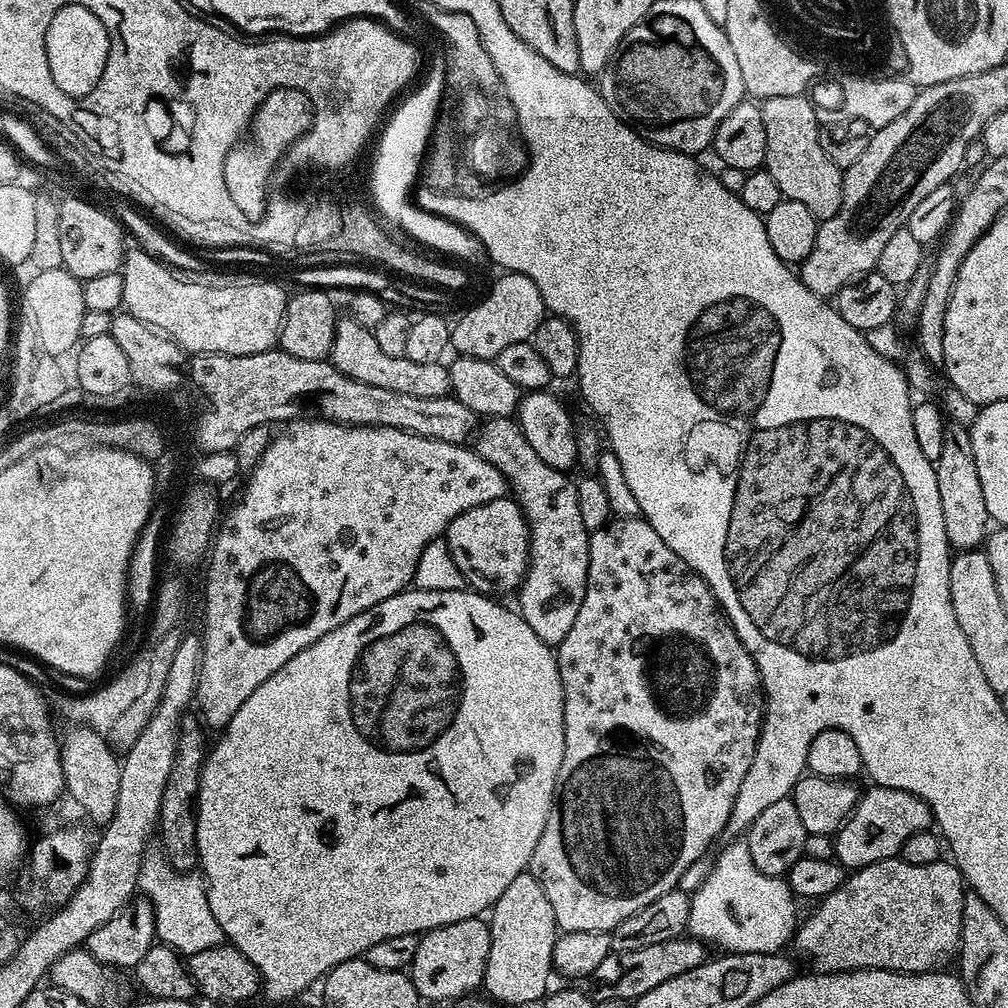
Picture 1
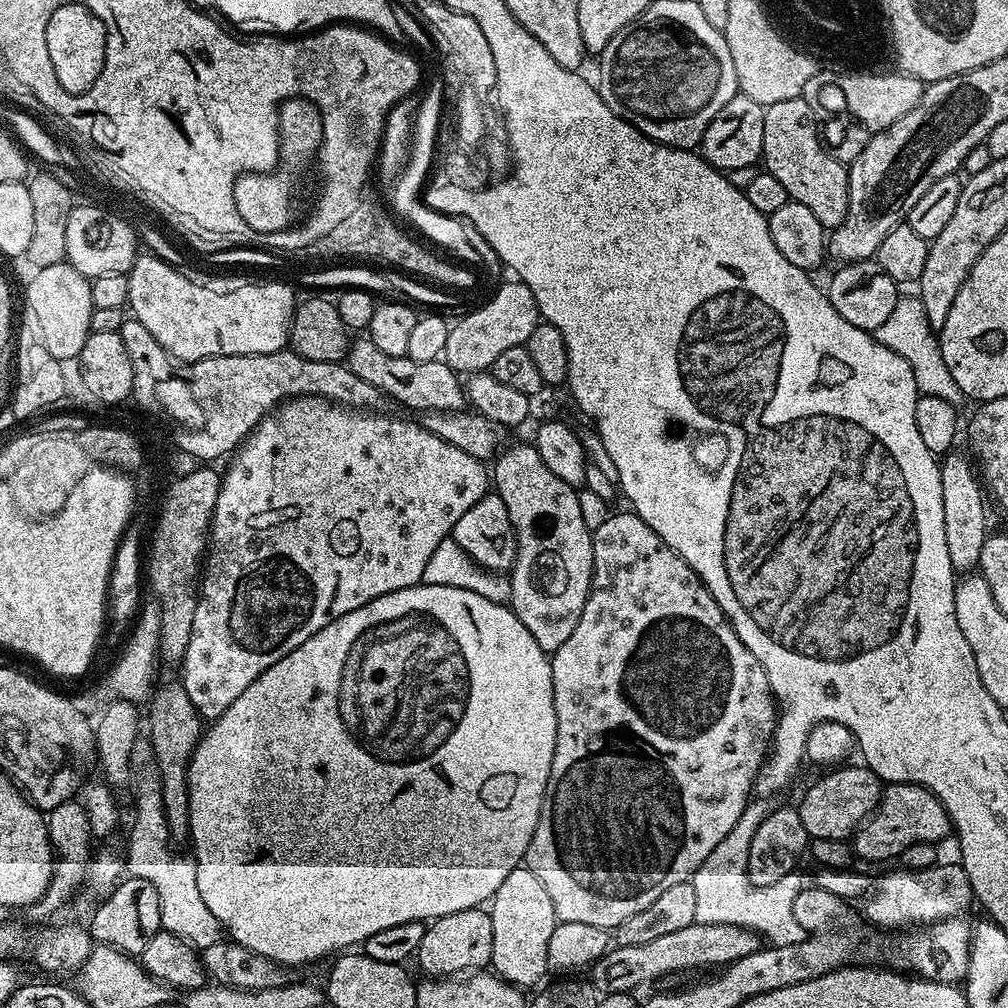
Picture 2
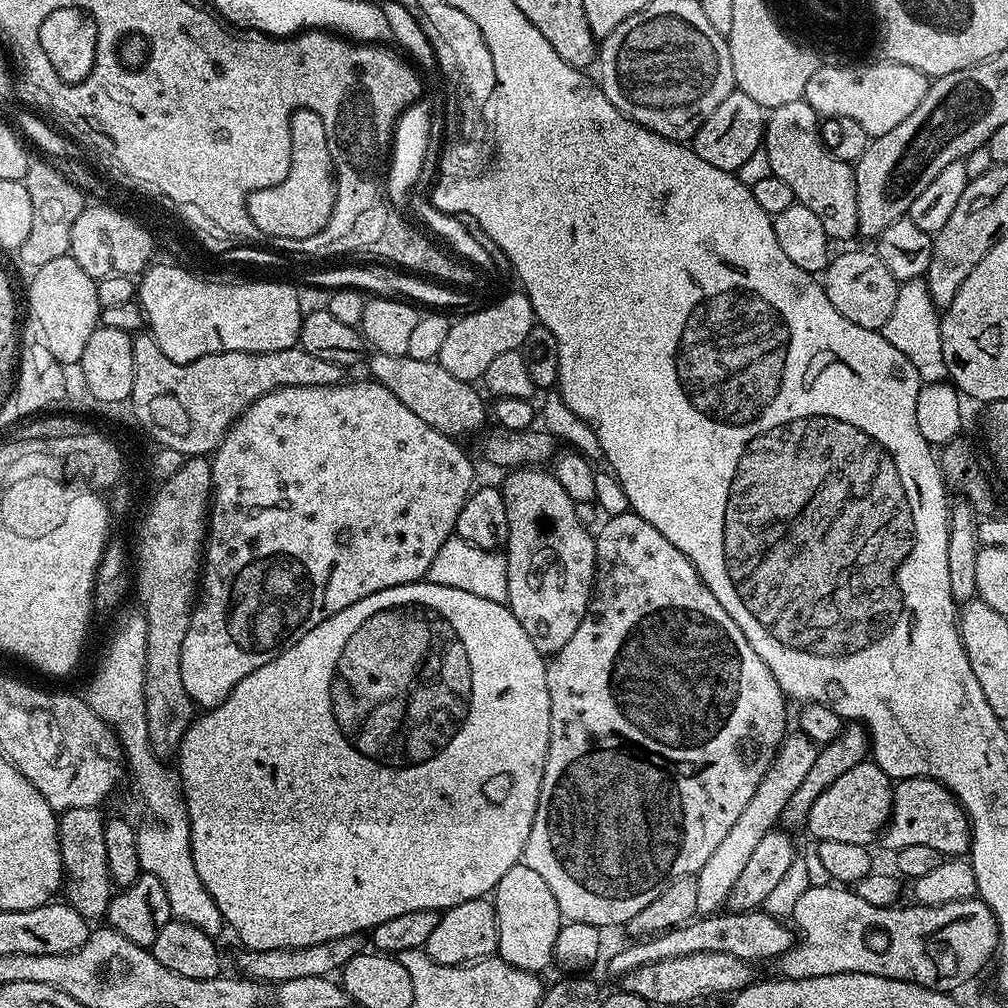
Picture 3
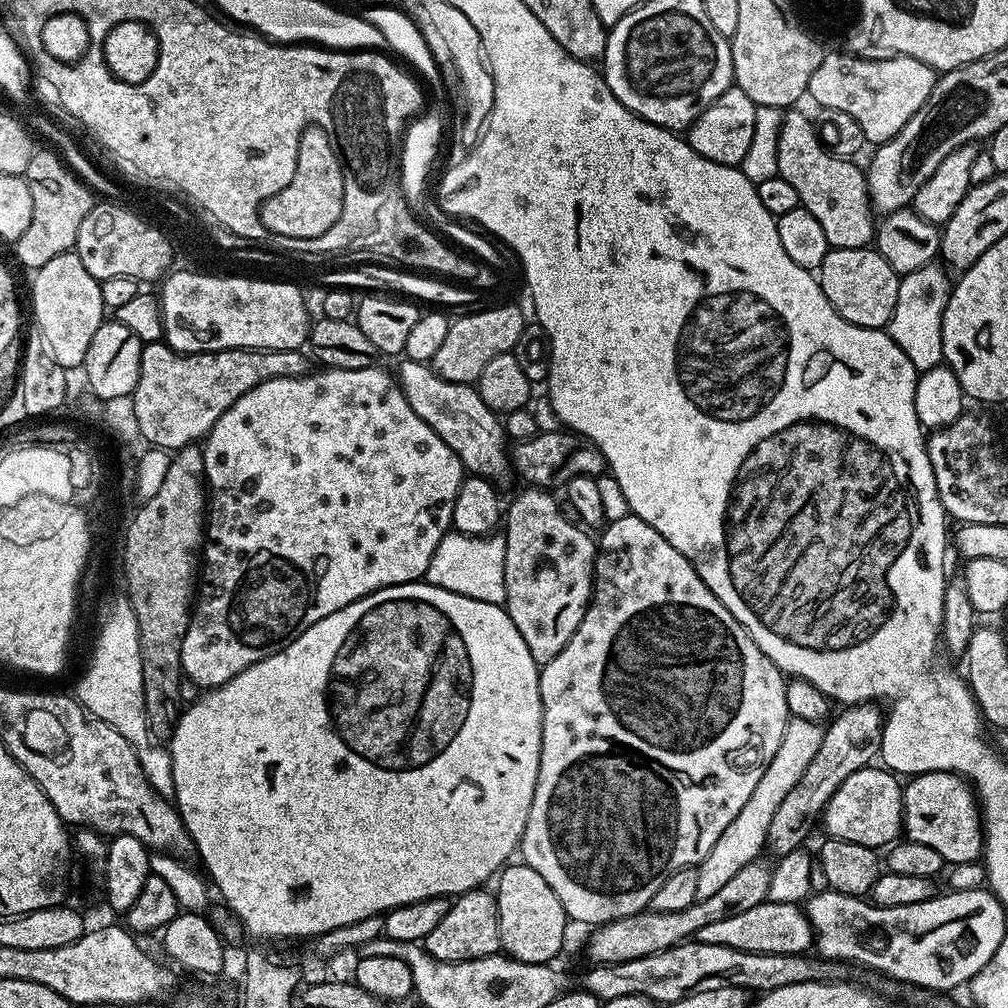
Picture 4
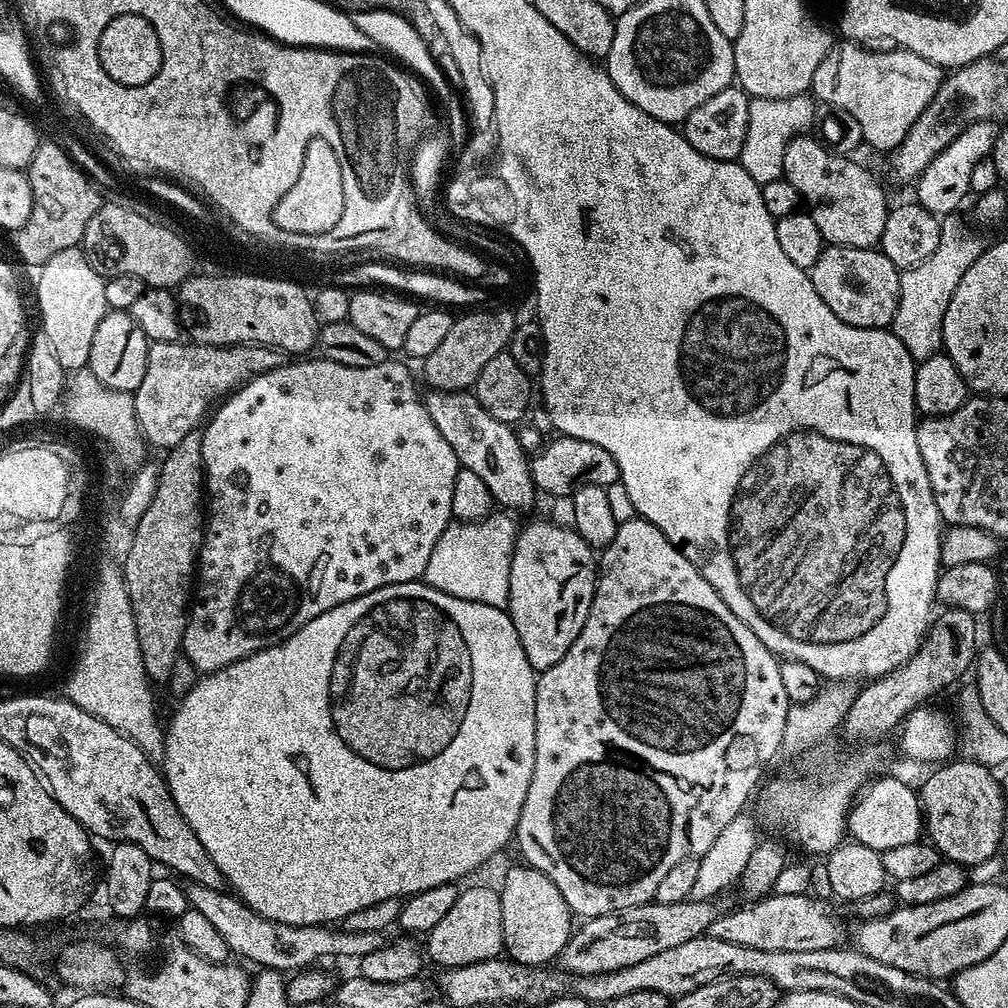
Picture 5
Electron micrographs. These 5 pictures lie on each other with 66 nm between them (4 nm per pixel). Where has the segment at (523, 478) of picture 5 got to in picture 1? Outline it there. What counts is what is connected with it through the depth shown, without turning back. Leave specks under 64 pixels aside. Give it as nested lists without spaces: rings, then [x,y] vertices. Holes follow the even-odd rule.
[[[340,318],[334,330],[334,346],[330,357],[332,365],[346,378],[366,382],[366,386],[383,386],[385,390],[398,390],[398,394],[414,394],[414,398],[438,398],[449,395],[448,370],[440,362],[410,362],[405,356],[382,354],[378,338],[371,328],[358,326],[351,318]]]

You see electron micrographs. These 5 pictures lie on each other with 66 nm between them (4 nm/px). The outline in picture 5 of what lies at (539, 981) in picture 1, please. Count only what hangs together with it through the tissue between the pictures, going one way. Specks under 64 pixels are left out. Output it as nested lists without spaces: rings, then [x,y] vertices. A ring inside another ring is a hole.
[[[519,866],[512,868],[504,876],[504,885],[499,885],[500,901],[502,902],[502,934],[504,935],[504,952],[507,959],[516,960],[519,964],[531,964],[533,966],[548,966],[559,957],[564,947],[568,945],[568,939],[574,931],[574,914],[570,906],[566,906],[566,898],[562,898],[558,886],[546,878],[536,868]]]

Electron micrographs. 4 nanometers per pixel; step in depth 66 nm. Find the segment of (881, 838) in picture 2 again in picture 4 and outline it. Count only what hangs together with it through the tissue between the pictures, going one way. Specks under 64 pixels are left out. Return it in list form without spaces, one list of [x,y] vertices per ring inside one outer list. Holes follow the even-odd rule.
[[[923,772],[911,777],[903,785],[903,790],[903,835],[907,839],[938,850],[948,866],[981,859],[984,850],[984,821],[978,797],[963,776],[957,772]]]

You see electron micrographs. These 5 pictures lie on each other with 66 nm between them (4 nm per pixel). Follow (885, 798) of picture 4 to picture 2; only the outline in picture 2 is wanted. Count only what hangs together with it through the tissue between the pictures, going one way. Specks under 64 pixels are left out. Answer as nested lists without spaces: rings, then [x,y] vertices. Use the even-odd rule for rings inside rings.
[[[840,766],[828,770],[821,780],[816,780],[804,792],[798,803],[798,811],[802,818],[802,826],[806,826],[806,834],[812,840],[818,838],[834,838],[848,840],[856,829],[871,816],[880,801],[882,781],[867,766],[848,768]]]

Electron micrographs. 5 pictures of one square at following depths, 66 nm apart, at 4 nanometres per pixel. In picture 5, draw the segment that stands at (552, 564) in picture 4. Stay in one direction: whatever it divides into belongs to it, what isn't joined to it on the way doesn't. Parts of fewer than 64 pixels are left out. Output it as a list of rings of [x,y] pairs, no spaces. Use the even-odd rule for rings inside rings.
[[[536,520],[517,531],[510,562],[510,594],[506,612],[512,617],[514,630],[518,630],[518,638],[522,642],[522,650],[526,650],[526,658],[537,673],[545,672],[550,666],[554,666],[554,662],[562,662],[562,654],[566,654],[574,638],[578,638],[590,614],[597,579],[598,560],[594,549],[571,527],[563,528],[548,520]]]

